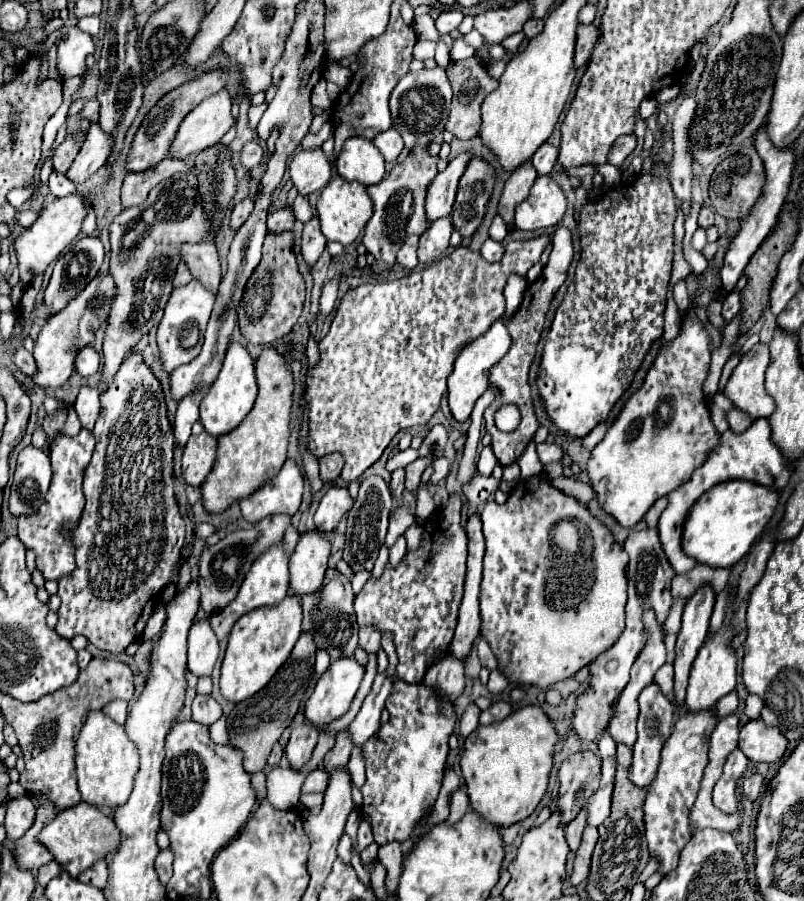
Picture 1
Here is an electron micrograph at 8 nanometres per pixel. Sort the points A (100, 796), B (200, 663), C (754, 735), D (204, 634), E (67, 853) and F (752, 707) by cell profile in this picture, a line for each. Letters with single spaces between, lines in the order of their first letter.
A
B D
C
E
F

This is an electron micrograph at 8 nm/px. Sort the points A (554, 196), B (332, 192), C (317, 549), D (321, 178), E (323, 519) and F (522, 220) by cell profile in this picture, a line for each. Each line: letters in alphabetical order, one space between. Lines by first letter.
A F
B
C
D
E

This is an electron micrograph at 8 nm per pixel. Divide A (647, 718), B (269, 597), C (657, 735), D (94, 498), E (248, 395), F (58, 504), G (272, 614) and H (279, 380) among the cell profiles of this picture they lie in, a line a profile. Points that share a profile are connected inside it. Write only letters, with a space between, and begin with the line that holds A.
A C
B
D
E
F
G
H

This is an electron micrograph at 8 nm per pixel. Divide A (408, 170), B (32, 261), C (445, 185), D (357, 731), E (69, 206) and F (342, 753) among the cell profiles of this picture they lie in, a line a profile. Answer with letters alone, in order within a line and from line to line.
A
B E
C
D
F

